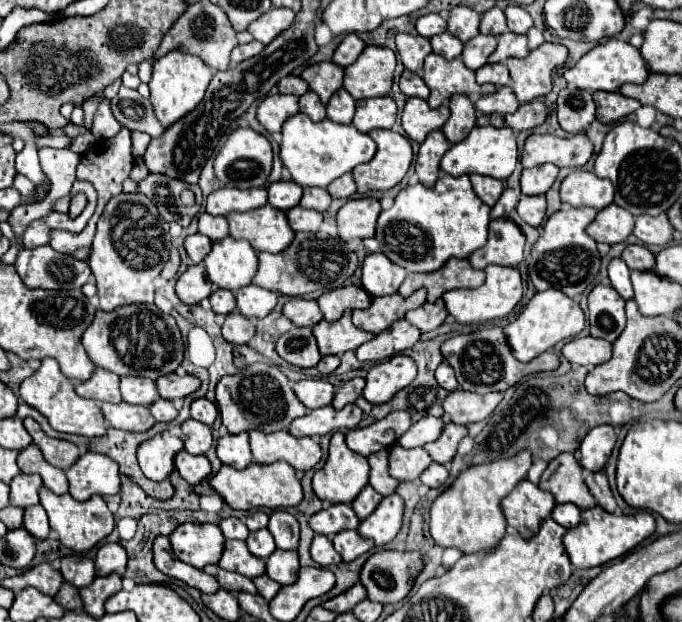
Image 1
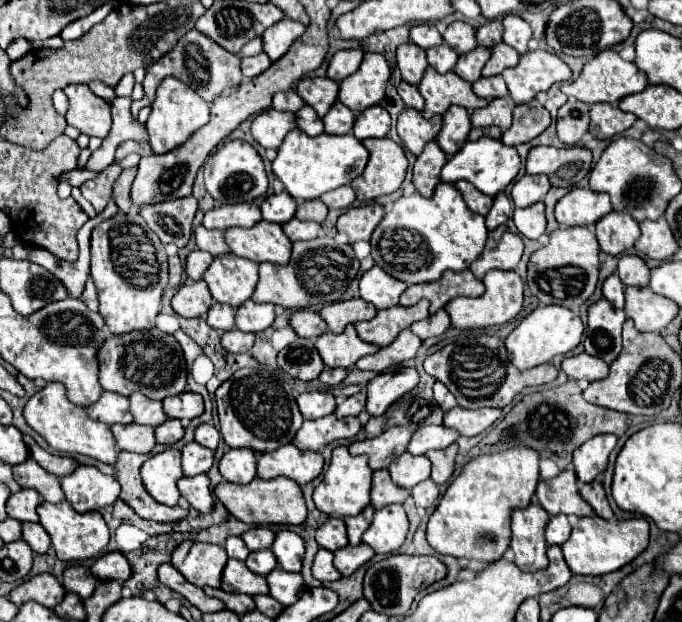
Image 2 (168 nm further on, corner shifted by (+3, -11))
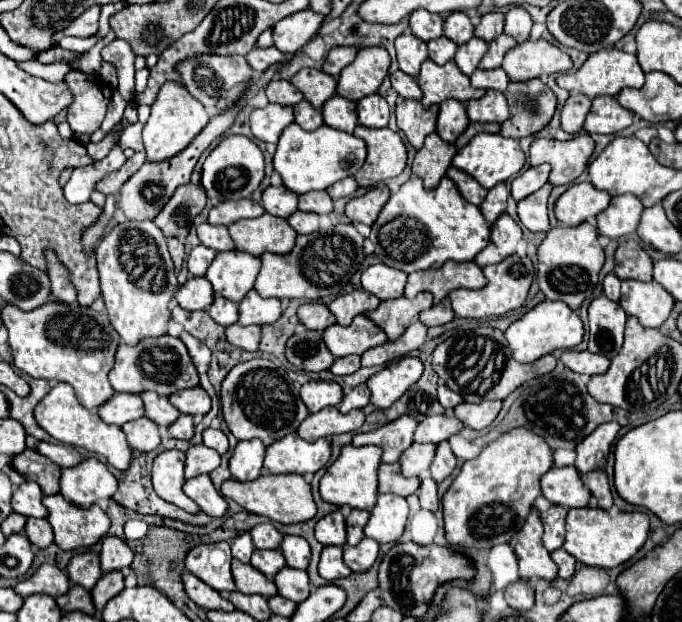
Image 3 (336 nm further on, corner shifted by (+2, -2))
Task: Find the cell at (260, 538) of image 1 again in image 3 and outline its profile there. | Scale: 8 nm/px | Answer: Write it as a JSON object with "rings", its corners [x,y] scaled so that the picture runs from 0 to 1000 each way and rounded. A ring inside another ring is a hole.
{"rings":[[[374,884],[368,907],[386,920],[389,926],[403,926],[415,910],[418,910],[418,897],[409,884]]]}

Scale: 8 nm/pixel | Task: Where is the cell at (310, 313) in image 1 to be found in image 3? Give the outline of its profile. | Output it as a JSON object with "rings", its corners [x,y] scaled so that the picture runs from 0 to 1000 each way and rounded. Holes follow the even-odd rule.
{"rings":[[[447,486],[435,498],[441,521],[447,521],[453,531],[468,531],[474,534],[479,524],[491,521],[491,508],[482,502],[477,489],[468,486]]]}

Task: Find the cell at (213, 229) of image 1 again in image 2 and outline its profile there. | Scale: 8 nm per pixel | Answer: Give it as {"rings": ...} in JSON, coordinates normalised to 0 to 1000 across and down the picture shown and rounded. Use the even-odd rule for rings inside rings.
{"rings":[[[293,362],[293,365],[284,368],[284,381],[287,381],[290,400],[299,400],[299,404],[305,404],[314,413],[337,407],[337,397],[328,387],[328,371],[317,371],[317,368],[308,371],[299,362]]]}

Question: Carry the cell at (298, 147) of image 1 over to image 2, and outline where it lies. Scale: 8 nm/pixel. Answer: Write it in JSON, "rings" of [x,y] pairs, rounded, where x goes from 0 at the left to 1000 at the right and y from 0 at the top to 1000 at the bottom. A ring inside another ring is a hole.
{"rings":[[[428,207],[408,236],[408,252],[399,259],[399,275],[434,323],[452,323],[466,320],[478,307],[510,297],[513,291],[531,281],[537,262],[537,236],[516,217],[490,220],[472,214],[466,220],[452,220],[440,207]]]}

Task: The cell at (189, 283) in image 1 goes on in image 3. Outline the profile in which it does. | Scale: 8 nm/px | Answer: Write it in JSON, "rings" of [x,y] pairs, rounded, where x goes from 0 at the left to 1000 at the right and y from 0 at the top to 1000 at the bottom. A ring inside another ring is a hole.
{"rings":[[[301,444],[277,447],[260,466],[257,482],[271,498],[304,498],[312,486],[312,460]]]}

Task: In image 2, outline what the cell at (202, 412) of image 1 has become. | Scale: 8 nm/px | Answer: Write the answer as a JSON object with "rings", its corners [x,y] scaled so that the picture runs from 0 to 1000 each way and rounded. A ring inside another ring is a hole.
{"rings":[[[299,680],[287,690],[287,712],[317,725],[320,722],[320,712],[323,712],[323,693],[311,683],[311,680]]]}

